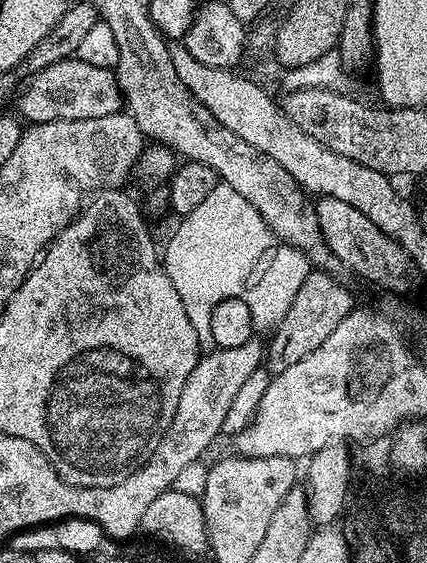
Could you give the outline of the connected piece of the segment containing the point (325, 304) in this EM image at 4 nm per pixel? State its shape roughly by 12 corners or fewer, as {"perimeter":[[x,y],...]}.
{"perimeter":[[313,270],[267,346],[275,373],[314,353],[357,303]]}

